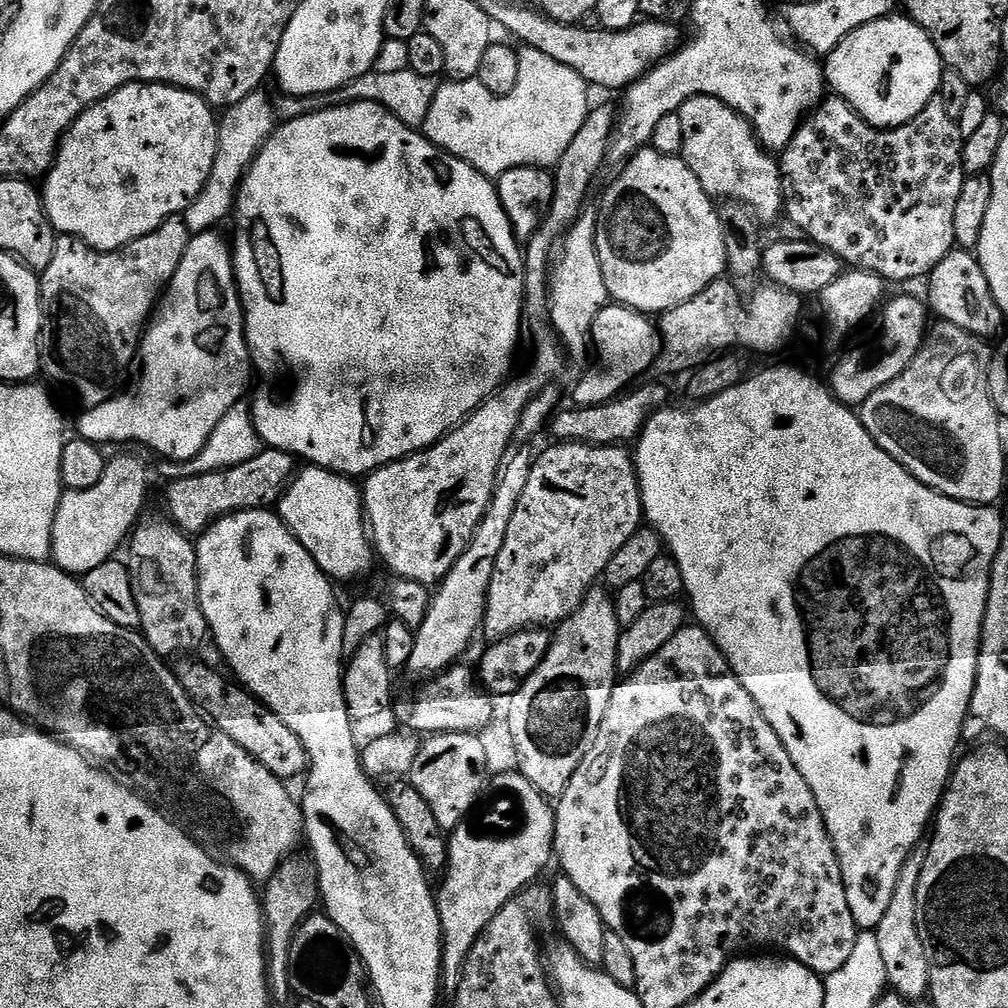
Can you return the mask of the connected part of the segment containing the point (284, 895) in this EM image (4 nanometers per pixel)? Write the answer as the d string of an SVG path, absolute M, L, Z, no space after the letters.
M289 858L280 865L280 869L266 882L268 888L262 892L262 911L264 914L264 943L266 945L266 979L271 999L284 1000L293 995L290 986L290 948L294 934L300 923L313 915L320 896L318 873L311 859L296 860Z

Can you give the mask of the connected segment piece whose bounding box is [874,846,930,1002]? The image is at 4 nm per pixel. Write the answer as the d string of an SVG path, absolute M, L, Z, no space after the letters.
M917 846L906 858L898 874L898 886L894 886L894 898L882 914L882 922L874 929L878 938L878 947L882 950L882 963L886 965L888 988L897 992L903 1000L919 1002L929 995L930 962L926 962L926 949L922 947L922 938L918 938L918 874L926 862L927 847Z

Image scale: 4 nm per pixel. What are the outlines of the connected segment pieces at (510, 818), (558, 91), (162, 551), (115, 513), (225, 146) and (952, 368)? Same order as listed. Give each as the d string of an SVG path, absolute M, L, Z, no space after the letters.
M519 770L495 776L474 815L469 814L447 837L448 867L444 885L438 888L438 903L444 943L440 986L448 994L462 986L466 958L470 958L482 930L494 922L494 914L529 884L539 881L544 867L554 860L556 813L549 797L542 795Z
M521 47L518 57L518 86L514 86L510 94L490 94L490 90L486 90L486 86L475 78L441 83L422 127L431 144L466 161L474 170L489 178L498 178L515 168L555 169L570 142L574 142L578 130L582 130L582 122L586 122L590 111L590 86L581 76L574 74L570 66L562 66L562 62L554 62L554 58L533 48Z
M141 519L135 525L130 536L132 557L127 557L128 572L132 576L134 586L134 602L138 602L140 615L139 631L144 640L162 658L180 658L192 654L205 639L209 639L208 623L200 605L200 579L196 573L196 544L185 533L181 532L171 520Z
M116 456L104 465L102 478L90 490L65 491L54 514L51 563L82 578L94 566L113 559L116 547L129 539L134 525L141 519L144 499L148 496L148 472L140 460L132 456Z
M264 90L251 92L242 102L233 104L219 117L218 146L214 158L214 170L210 170L210 178L206 186L194 198L192 205L182 213L182 219L192 233L211 232L217 226L229 219L236 203L236 192L248 173L248 168L254 162L254 158L260 152L260 147L268 141L277 127L278 119L273 112L273 101L268 100Z
M940 320L933 323L924 338L924 345L910 362L910 366L906 366L906 370L902 370L902 374L898 374L898 378L894 378L894 382L882 386L877 392L870 394L870 398L866 398L866 402L860 405L858 415L864 424L864 429L868 431L870 438L874 438L876 445L882 450L886 450L886 454L890 454L890 458L897 460L911 476L918 478L925 486L932 488L935 492L941 492L942 495L948 496L952 500L961 500L963 504L992 506L997 503L996 499L1004 492L1004 440L1000 437L1002 418L996 413L996 407L988 393L986 360L985 357L980 357L976 344L978 344L977 337L971 336L969 332L950 322Z

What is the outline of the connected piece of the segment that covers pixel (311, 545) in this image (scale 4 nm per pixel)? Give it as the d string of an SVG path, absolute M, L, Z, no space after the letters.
M304 466L284 491L278 505L284 525L306 546L310 558L333 581L352 580L374 561L374 545L364 515L362 488L355 479L340 476L325 468Z

